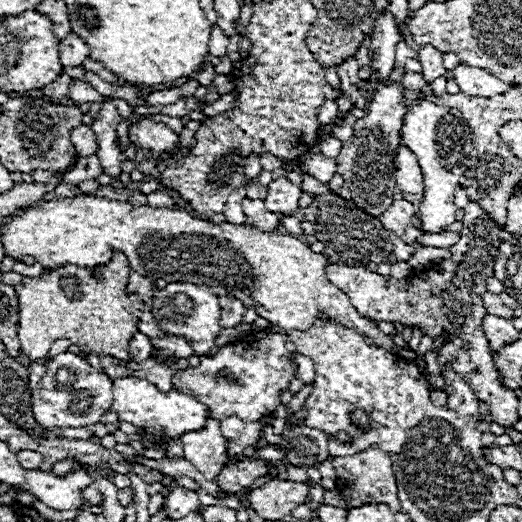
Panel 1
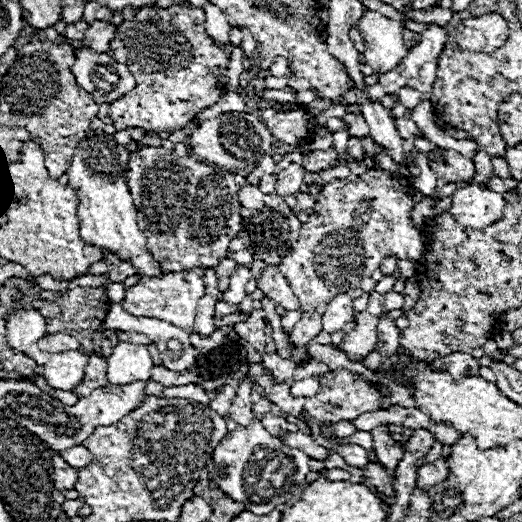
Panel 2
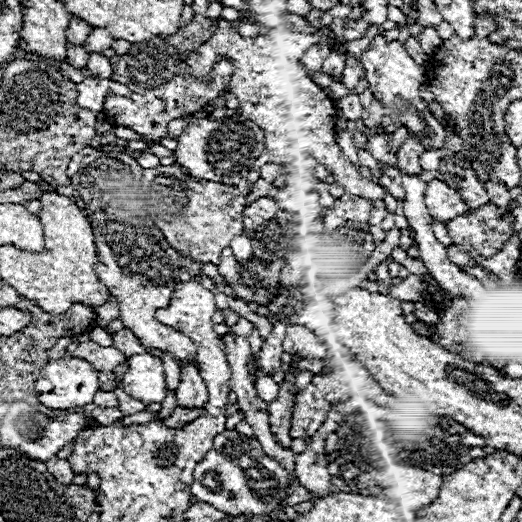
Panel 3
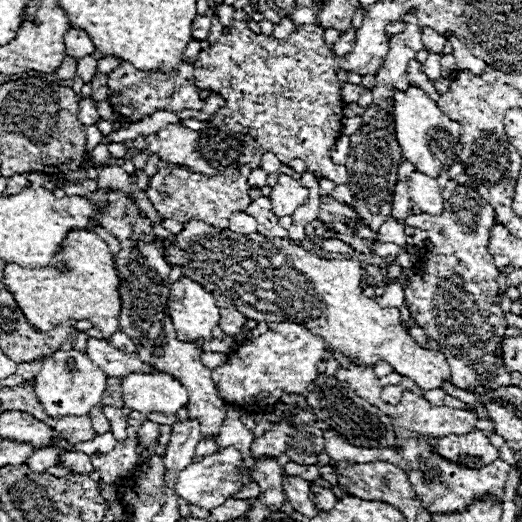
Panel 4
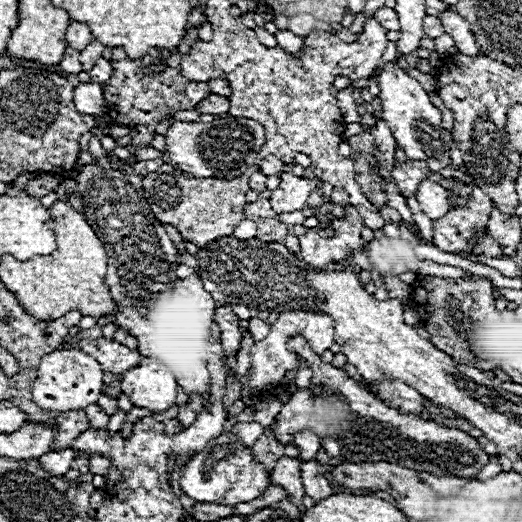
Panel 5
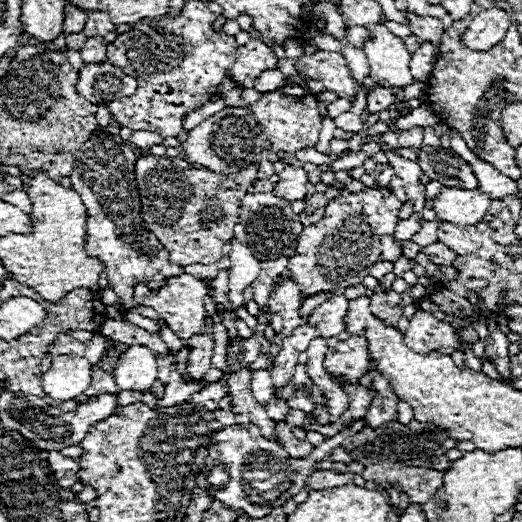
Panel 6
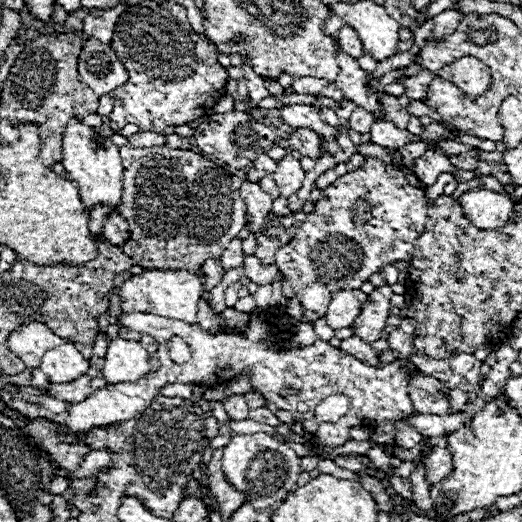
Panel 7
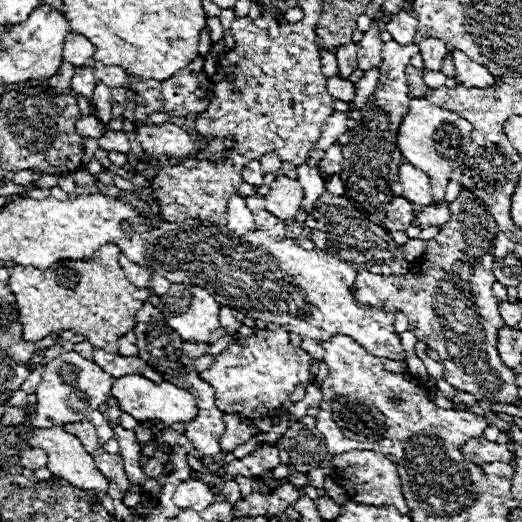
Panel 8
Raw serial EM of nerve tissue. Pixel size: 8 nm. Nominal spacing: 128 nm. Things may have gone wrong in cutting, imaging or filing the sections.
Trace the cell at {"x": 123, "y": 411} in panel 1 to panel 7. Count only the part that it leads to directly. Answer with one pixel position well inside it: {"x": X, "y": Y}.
{"x": 126, "y": 361}

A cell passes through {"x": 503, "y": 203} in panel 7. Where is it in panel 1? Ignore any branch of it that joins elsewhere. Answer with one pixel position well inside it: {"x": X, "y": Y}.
{"x": 409, "y": 179}

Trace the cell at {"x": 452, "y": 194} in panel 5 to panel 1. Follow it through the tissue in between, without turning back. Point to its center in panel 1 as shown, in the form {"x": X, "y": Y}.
{"x": 423, "y": 300}

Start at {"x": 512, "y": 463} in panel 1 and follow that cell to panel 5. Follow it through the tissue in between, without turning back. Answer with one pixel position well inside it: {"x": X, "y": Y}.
{"x": 369, "y": 432}

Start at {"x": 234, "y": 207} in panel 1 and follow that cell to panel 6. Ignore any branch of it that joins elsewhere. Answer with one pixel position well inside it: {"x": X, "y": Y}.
{"x": 244, "y": 269}

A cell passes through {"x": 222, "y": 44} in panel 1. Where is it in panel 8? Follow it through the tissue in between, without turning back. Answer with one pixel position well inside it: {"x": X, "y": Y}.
{"x": 214, "y": 25}

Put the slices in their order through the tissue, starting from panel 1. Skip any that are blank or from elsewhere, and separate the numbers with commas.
1, 8, 4, 5, 3, 6, 2, 7

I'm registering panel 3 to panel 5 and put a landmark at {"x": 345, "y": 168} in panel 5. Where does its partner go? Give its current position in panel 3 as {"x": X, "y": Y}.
{"x": 344, "y": 164}

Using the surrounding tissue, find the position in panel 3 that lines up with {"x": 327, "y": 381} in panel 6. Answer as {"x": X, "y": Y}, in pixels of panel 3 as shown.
{"x": 329, "y": 385}

